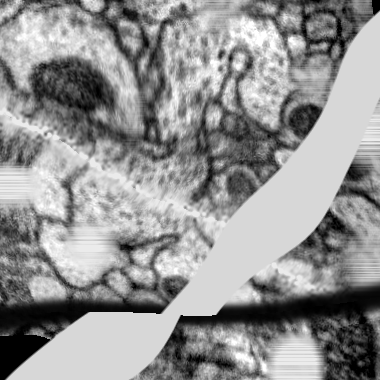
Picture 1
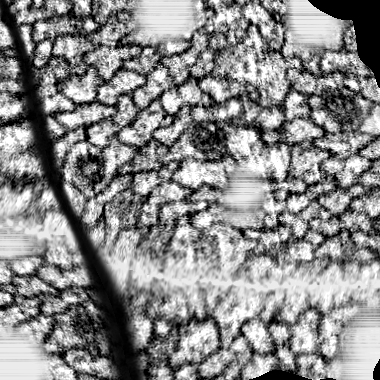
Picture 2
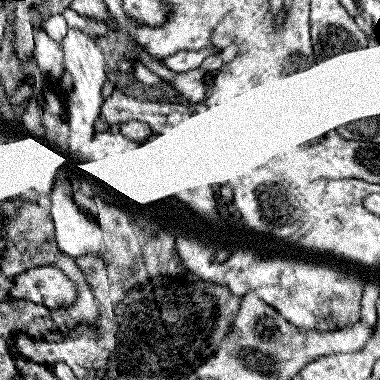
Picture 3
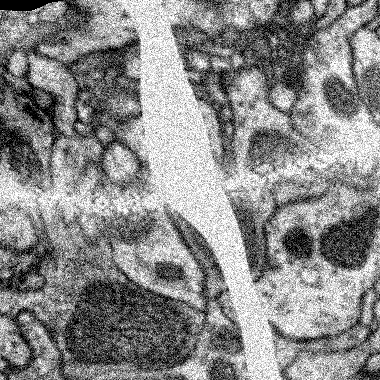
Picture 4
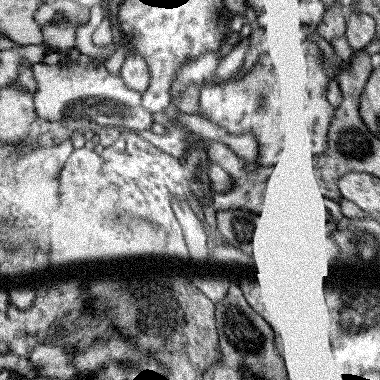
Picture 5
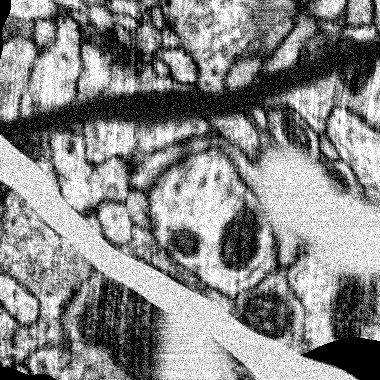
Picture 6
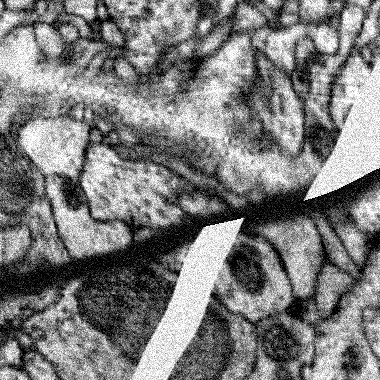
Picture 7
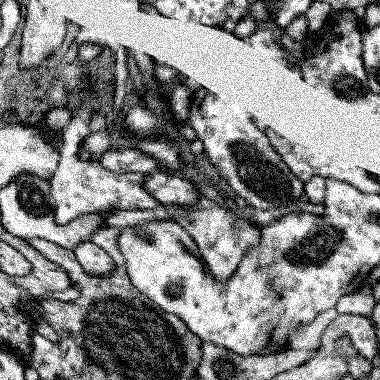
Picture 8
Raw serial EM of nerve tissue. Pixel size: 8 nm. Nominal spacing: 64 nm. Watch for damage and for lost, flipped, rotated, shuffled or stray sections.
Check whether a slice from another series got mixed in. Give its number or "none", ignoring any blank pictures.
2

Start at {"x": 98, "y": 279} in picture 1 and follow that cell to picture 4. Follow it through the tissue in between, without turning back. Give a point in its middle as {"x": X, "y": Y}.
{"x": 25, "y": 174}

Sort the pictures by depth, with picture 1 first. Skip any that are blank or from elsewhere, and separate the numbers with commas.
1, 5, 6, 7, 8, 3, 4

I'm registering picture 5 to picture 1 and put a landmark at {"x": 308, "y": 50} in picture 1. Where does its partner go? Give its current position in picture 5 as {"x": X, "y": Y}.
{"x": 347, "y": 62}

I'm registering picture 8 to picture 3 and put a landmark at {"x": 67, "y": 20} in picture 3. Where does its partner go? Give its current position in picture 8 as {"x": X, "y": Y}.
{"x": 78, "y": 50}

